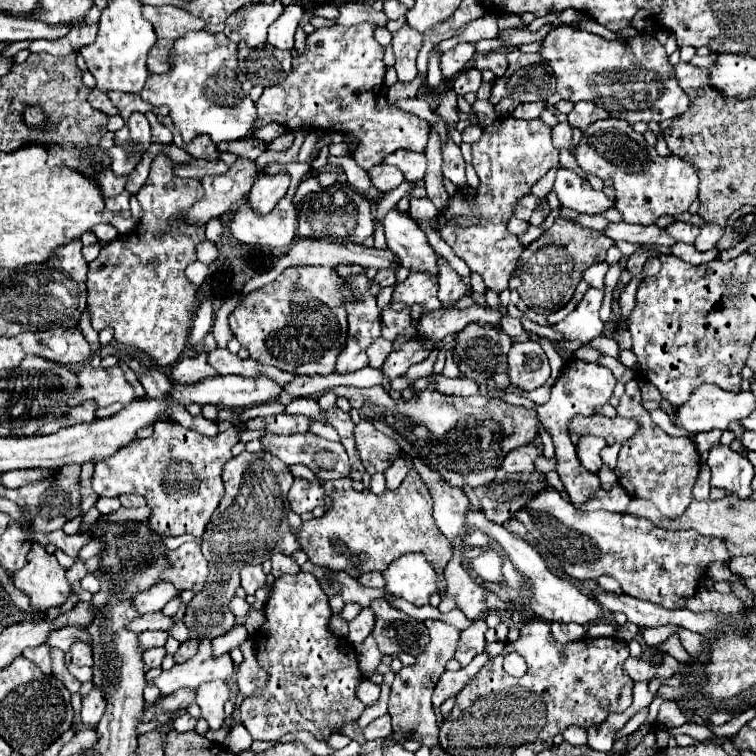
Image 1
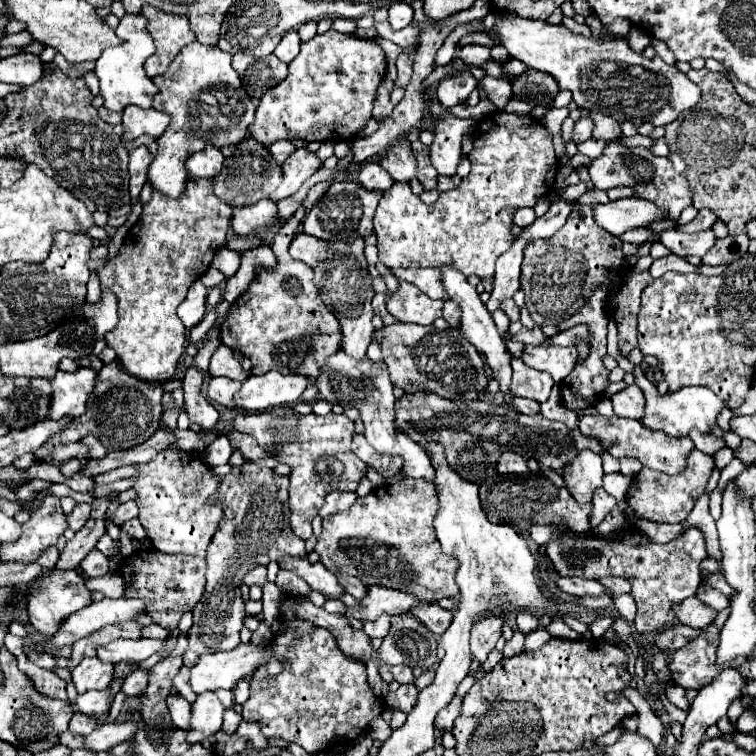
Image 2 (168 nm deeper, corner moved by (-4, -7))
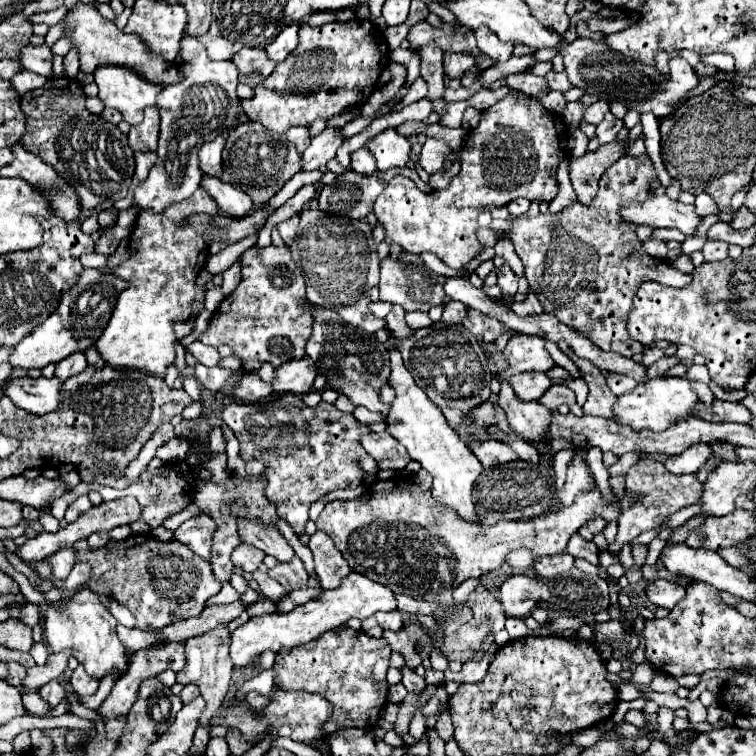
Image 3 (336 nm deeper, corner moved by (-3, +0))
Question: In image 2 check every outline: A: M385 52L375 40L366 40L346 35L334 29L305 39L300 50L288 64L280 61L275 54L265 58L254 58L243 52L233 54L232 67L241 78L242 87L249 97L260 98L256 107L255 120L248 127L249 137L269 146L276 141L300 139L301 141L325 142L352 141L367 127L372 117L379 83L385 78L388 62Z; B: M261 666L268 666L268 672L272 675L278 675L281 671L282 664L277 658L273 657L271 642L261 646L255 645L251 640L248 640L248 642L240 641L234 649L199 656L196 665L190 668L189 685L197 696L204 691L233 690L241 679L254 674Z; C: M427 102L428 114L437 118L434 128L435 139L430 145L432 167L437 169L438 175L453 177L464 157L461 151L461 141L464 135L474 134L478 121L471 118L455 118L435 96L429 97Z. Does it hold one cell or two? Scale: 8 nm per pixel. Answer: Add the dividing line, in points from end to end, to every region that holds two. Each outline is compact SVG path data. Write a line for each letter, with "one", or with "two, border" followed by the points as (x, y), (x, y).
A: two, border (288, 64), (288, 74), (260, 98)
B: one
C: one

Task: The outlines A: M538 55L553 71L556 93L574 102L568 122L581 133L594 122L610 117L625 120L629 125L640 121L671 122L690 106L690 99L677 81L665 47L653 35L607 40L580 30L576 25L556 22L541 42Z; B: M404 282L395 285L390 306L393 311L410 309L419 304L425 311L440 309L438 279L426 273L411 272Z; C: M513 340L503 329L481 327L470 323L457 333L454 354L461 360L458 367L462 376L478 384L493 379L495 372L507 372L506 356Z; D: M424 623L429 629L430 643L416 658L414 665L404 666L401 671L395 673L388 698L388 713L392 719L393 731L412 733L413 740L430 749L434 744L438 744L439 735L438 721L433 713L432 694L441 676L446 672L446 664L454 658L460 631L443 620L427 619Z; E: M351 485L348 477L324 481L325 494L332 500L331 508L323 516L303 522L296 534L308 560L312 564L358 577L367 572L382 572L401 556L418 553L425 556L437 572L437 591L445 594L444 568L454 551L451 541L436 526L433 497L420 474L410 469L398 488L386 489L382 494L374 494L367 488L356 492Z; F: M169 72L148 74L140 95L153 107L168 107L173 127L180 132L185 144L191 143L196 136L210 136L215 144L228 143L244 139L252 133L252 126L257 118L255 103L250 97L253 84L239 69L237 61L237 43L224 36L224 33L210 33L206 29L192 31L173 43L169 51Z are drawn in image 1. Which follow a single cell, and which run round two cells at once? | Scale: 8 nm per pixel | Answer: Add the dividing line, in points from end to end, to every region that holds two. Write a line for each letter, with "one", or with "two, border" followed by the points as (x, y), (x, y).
A: two, border (574, 103), (583, 99), (589, 99), (602, 107), (610, 116)
B: one
C: one
D: one
E: one
F: one

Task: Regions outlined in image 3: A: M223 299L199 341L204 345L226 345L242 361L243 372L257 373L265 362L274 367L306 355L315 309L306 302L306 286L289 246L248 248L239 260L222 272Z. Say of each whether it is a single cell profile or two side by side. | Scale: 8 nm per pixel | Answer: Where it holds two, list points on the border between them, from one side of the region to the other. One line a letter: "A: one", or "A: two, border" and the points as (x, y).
A: two, border (239, 259), (241, 279), (236, 287), (223, 297)

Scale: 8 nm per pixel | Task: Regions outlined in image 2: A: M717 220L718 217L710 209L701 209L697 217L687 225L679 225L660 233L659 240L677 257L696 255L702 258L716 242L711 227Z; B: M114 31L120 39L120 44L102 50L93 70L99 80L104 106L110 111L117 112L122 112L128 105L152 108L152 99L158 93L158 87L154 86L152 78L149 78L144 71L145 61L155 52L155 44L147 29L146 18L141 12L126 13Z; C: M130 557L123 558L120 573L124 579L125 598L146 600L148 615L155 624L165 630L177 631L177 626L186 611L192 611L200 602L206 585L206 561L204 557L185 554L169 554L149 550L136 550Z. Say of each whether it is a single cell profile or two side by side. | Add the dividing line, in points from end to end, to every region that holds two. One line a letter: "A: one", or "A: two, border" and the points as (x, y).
A: two, border (675, 228), (689, 233), (710, 229)
B: one
C: one

